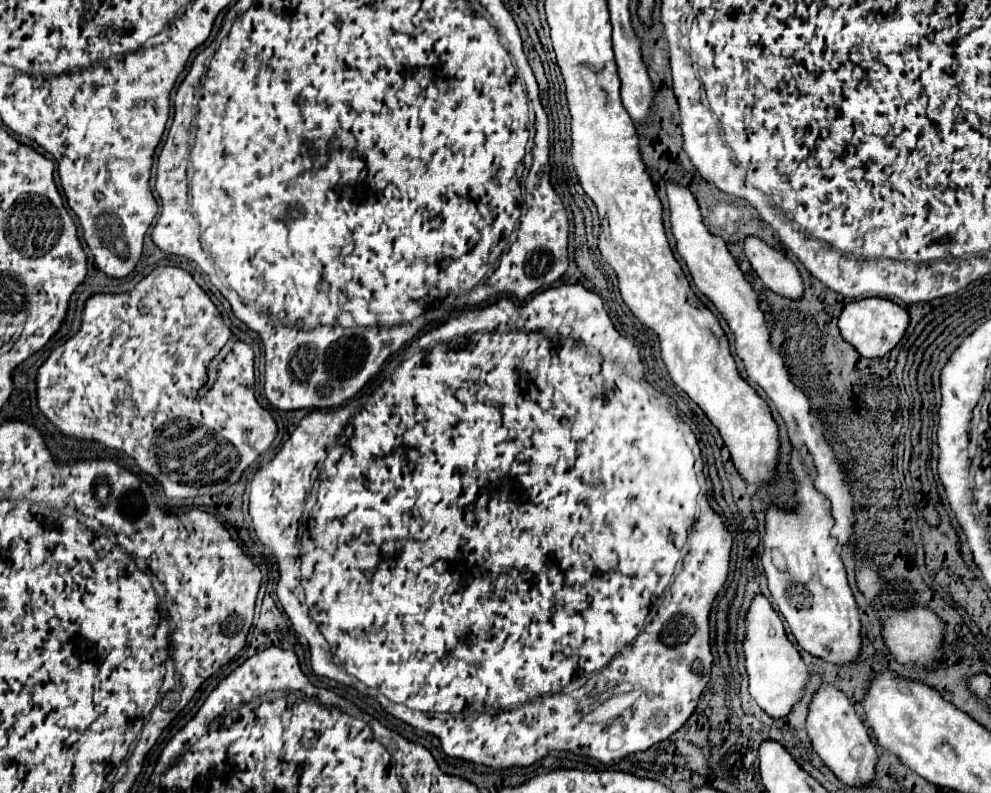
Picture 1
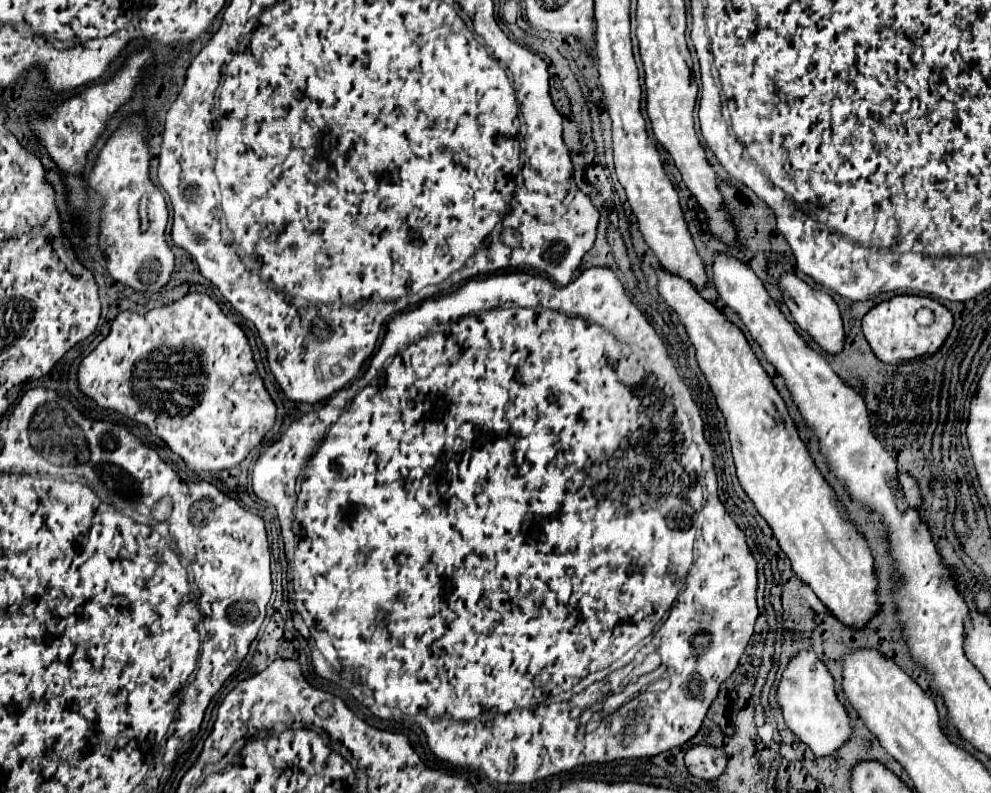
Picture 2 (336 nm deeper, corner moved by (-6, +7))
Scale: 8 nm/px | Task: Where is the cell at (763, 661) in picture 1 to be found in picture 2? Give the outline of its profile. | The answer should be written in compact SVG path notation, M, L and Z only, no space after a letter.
M801 651L789 661L777 693L787 727L815 753L815 757L835 755L835 751L849 741L853 733L851 717L835 693L831 673L813 651Z

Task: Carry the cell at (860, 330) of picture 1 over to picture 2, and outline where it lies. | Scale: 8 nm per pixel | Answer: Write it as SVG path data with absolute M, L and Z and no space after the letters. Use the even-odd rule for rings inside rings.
M897 295L889 301L879 303L863 317L863 333L865 333L873 353L883 363L893 363L893 365L897 365L901 361L931 357L933 353L937 353L941 349L941 345L949 337L951 329L953 329L951 311L947 307L943 307L939 301L935 301L931 297L919 297L919 295ZM923 307L931 309L935 315L933 325L929 325L929 327L923 327L915 321L915 313Z

